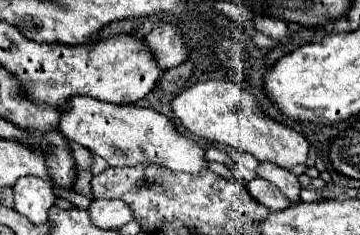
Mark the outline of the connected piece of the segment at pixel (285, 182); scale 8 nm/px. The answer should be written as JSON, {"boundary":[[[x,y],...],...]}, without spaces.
{"boundary":[[[262,163],[256,173],[258,173],[258,177],[274,183],[292,203],[300,203],[302,185],[294,173],[290,173],[288,169],[282,169],[282,167],[274,167],[272,163]]]}

